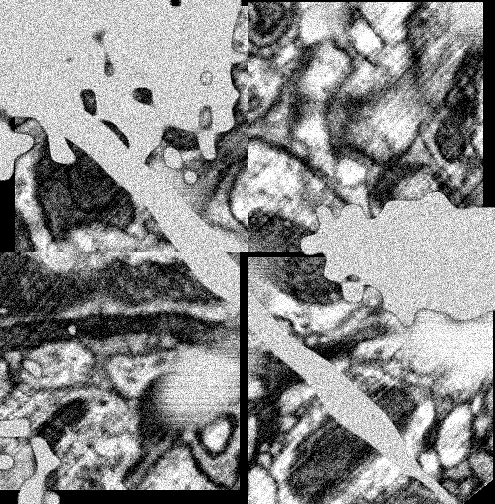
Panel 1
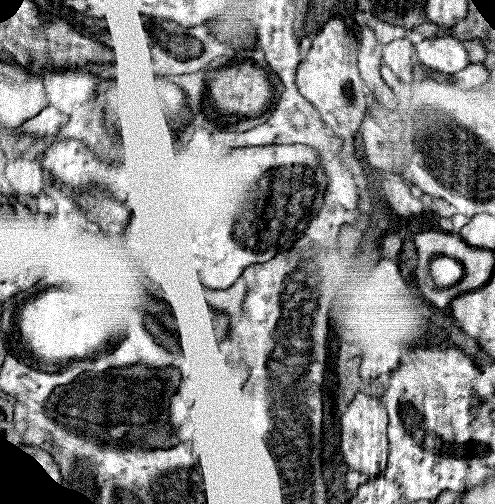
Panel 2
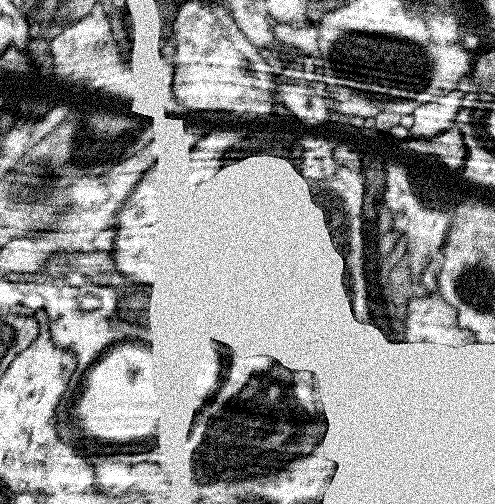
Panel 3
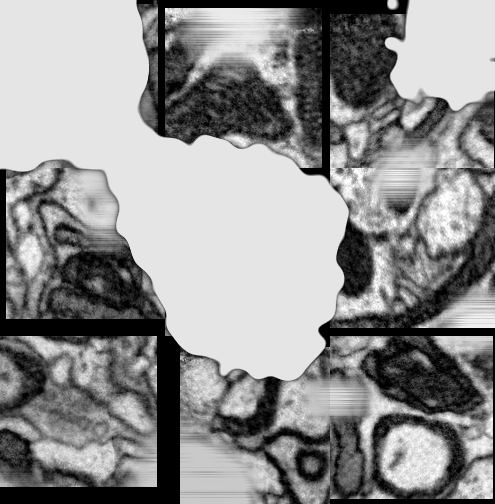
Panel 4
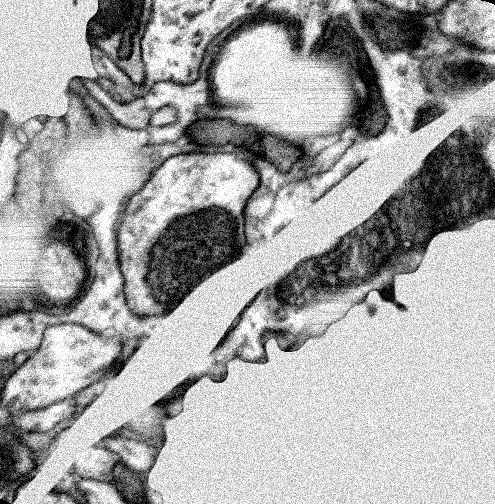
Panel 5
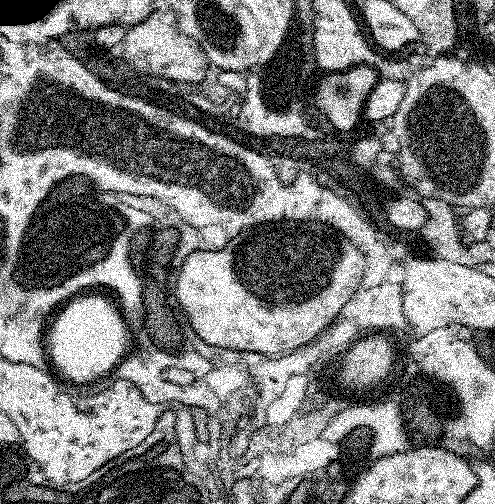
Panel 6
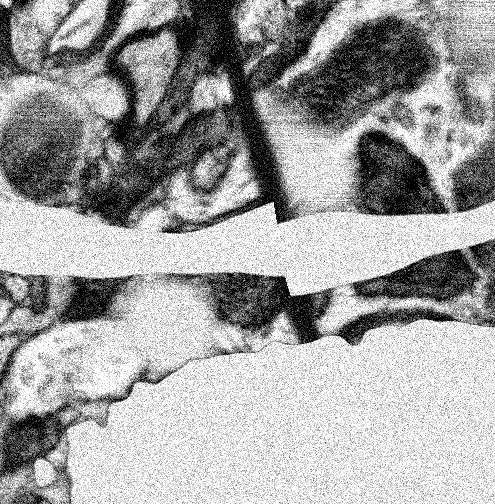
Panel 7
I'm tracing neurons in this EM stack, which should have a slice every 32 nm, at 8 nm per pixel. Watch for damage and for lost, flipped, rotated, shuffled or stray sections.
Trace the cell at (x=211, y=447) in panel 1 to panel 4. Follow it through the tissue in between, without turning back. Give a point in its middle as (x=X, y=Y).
(x=312, y=465)

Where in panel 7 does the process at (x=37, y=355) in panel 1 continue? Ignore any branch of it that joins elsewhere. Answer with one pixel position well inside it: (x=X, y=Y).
(x=266, y=11)

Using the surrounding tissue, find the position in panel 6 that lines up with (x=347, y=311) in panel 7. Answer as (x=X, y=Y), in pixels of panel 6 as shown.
(x=116, y=274)

